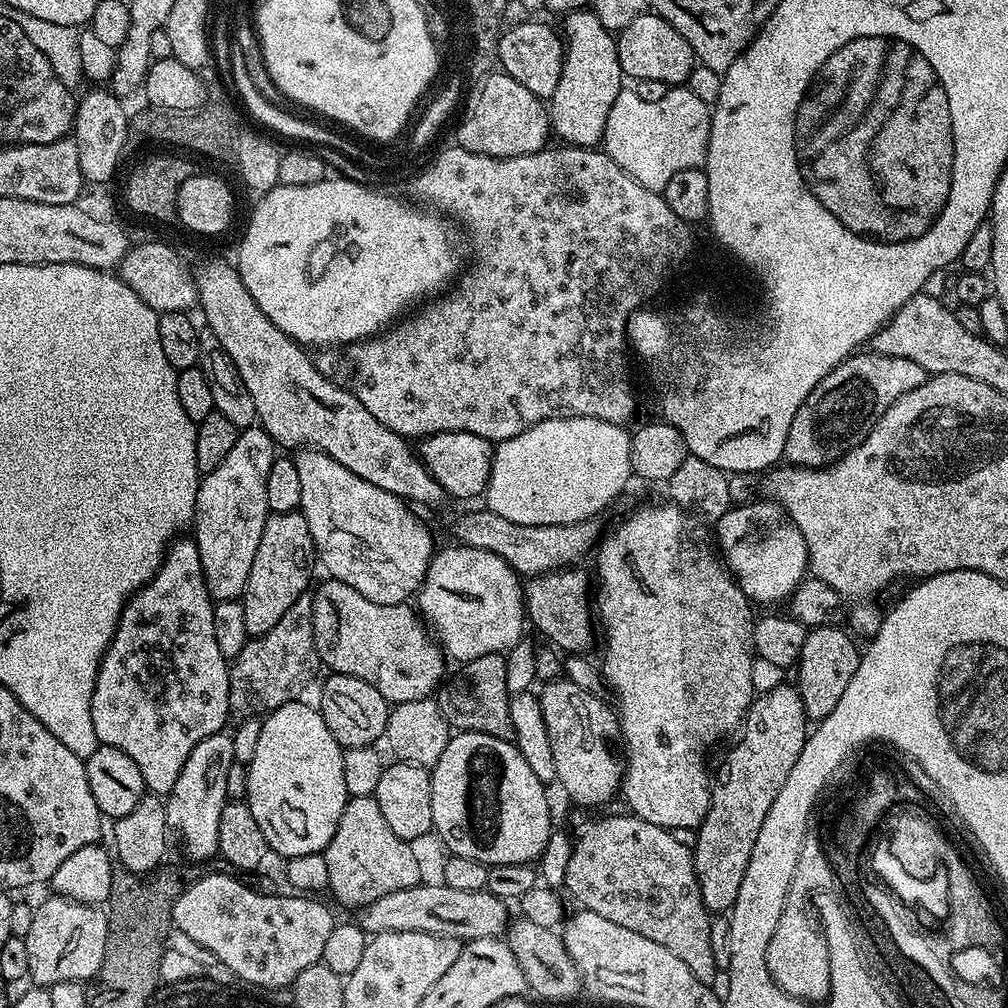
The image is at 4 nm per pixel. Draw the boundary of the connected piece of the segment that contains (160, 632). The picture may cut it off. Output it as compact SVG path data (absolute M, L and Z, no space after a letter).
M180 538L164 553L164 563L154 573L150 583L137 590L136 595L124 605L124 612L112 635L110 646L104 652L100 663L100 669L96 675L96 685L92 695L92 717L94 718L94 734L100 744L111 748L122 750L122 754L130 754L134 758L134 766L142 770L145 789L151 795L166 798L174 790L174 782L178 782L178 774L182 774L182 766L186 766L186 758L190 758L190 750L198 746L206 738L210 738L216 732L224 732L224 723L230 720L228 707L230 706L230 682L228 673L230 671L229 661L224 659L222 650L218 650L218 641L214 638L214 601L208 592L206 578L202 574L202 562L198 554L198 546L195 539Z

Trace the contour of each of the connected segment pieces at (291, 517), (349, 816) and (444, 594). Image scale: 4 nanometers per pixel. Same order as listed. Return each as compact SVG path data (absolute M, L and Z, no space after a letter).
M297 510L268 515L266 526L262 526L262 542L258 542L258 554L254 554L254 566L250 566L250 578L242 597L249 637L255 638L266 634L266 630L274 630L282 614L286 614L286 610L290 610L290 606L294 606L294 602L309 591L312 560L314 564L316 559L316 547L303 512Z
M375 795L351 797L342 810L342 818L338 818L338 830L334 830L334 838L330 838L328 847L322 853L326 858L330 892L336 895L338 903L359 910L370 902L378 902L378 898L386 898L386 894L394 894L394 890L412 888L422 880L420 860L412 848L415 847L409 841L398 838L398 834L390 830Z
M467 546L444 548L435 553L428 567L424 584L414 597L415 607L433 637L449 657L459 662L482 658L495 652L504 654L525 635L524 584L518 573L498 554Z

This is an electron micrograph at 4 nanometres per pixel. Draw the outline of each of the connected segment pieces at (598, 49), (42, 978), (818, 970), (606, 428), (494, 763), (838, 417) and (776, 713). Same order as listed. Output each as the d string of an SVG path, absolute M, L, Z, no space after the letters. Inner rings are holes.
M577 10L563 17L562 39L566 45L558 86L550 97L550 128L573 148L596 148L603 141L610 106L625 87L626 77L618 62L613 33L598 22L595 12Z
M55 894L49 897L49 900L35 905L30 932L23 938L26 942L27 955L30 958L28 980L36 986L51 986L58 982L70 982L71 980L86 982L90 976L95 977L99 973L104 961L108 941L108 917L95 904L83 904Z
M806 842L804 852L798 862L798 874L794 874L792 892L788 900L788 909L780 910L778 926L774 926L774 934L770 938L770 946L766 946L766 966L770 970L770 978L782 991L799 1000L823 1002L828 998L830 986L830 970L828 954L825 951L824 937L815 927L808 928L810 914L802 906L808 890L824 886L830 882L830 874L826 864L818 856L816 843Z
M561 416L554 420L543 420L541 424L536 424L533 428L528 428L522 434L518 434L509 440L499 441L495 445L492 453L492 473L488 479L488 491L486 493L487 507L493 512L497 512L502 518L510 522L519 524L529 524L530 526L550 526L551 524L573 524L579 520L593 519L624 487L628 484L628 479L633 479L634 473L630 462L630 442L632 437L627 427L610 422L602 422L593 416Z
M457 731L451 737L446 746L446 750L442 750L442 758L438 758L436 767L431 769L432 773L432 809L434 810L434 818L432 819L432 827L435 835L440 835L440 840L449 849L451 855L461 856L462 858L474 858L478 862L489 866L498 864L526 864L531 865L533 862L539 861L540 856L544 853L544 847L549 836L554 831L552 825L552 812L548 809L548 796L546 793L546 785L540 781L538 774L534 774L534 770L530 770L530 765L526 763L526 758L522 758L522 754L517 750L512 740L503 740L502 738L494 738L490 734L482 734L481 732L462 732Z
M875 350L867 351L853 354L841 362L804 399L798 414L794 414L794 422L790 422L790 434L786 434L783 459L789 465L798 468L823 467L833 455L832 448L839 444L847 445L861 434L867 434L898 397L924 384L926 373L918 362L887 356Z
M791 683L780 684L774 690L761 692L753 699L748 707L740 741L732 748L724 769L720 772L720 781L715 781L712 789L712 803L708 806L706 818L695 829L696 844L692 857L696 863L696 877L704 907L709 913L727 913L731 909L734 898L738 896L738 886L742 886L742 874L746 874L746 866L750 862L750 850L754 850L754 838L758 838L758 830L762 830L762 821L770 806L774 806L774 798L778 798L778 790L786 783L786 774L794 762L798 762L798 754L802 754L802 746L810 731L810 721L802 706L799 687Z

